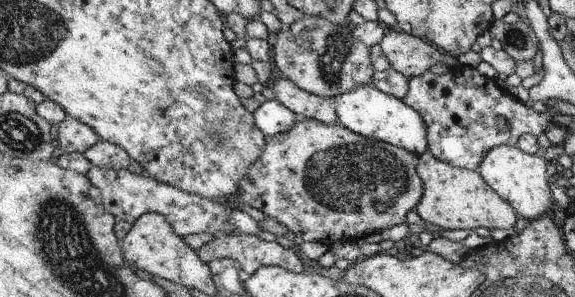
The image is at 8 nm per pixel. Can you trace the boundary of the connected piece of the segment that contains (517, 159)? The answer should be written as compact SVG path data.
M499 145L486 154L477 172L503 200L513 205L519 218L533 221L548 214L554 203L552 181L547 176L548 163L545 158L537 156L536 153L523 152L516 146Z

